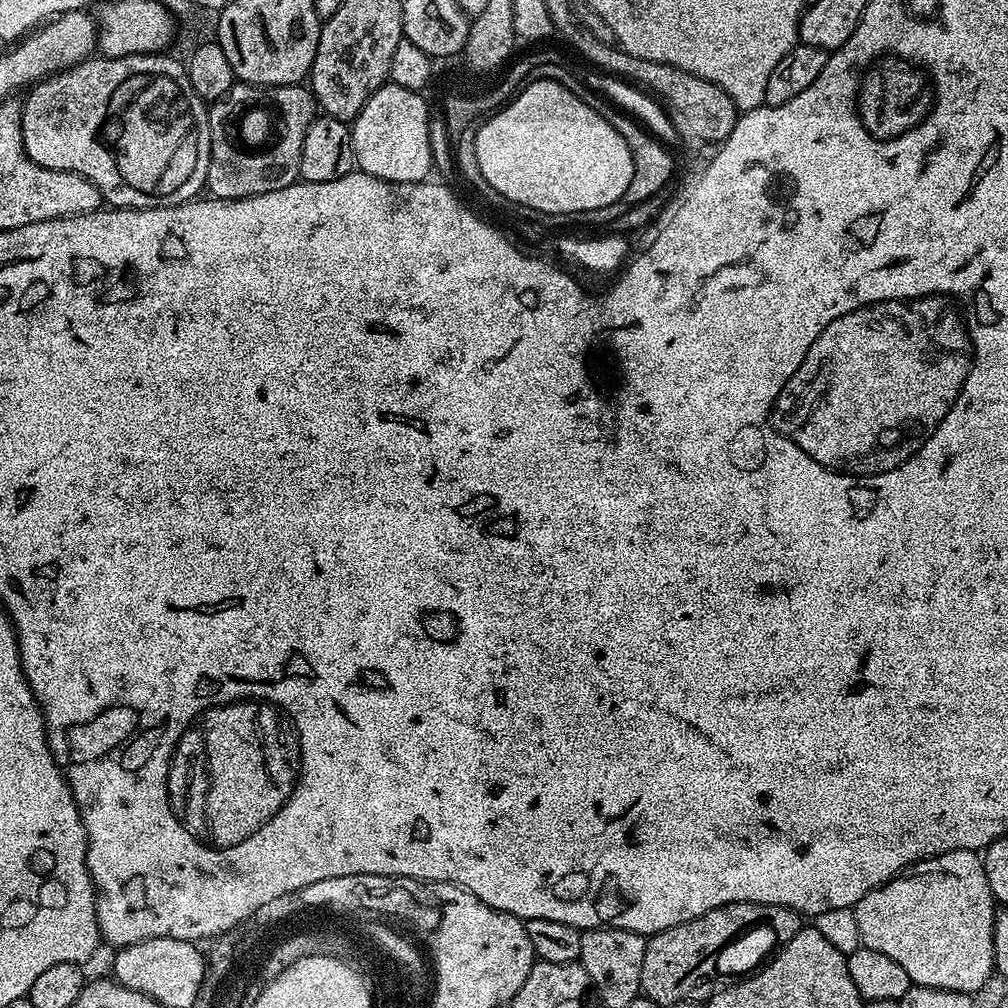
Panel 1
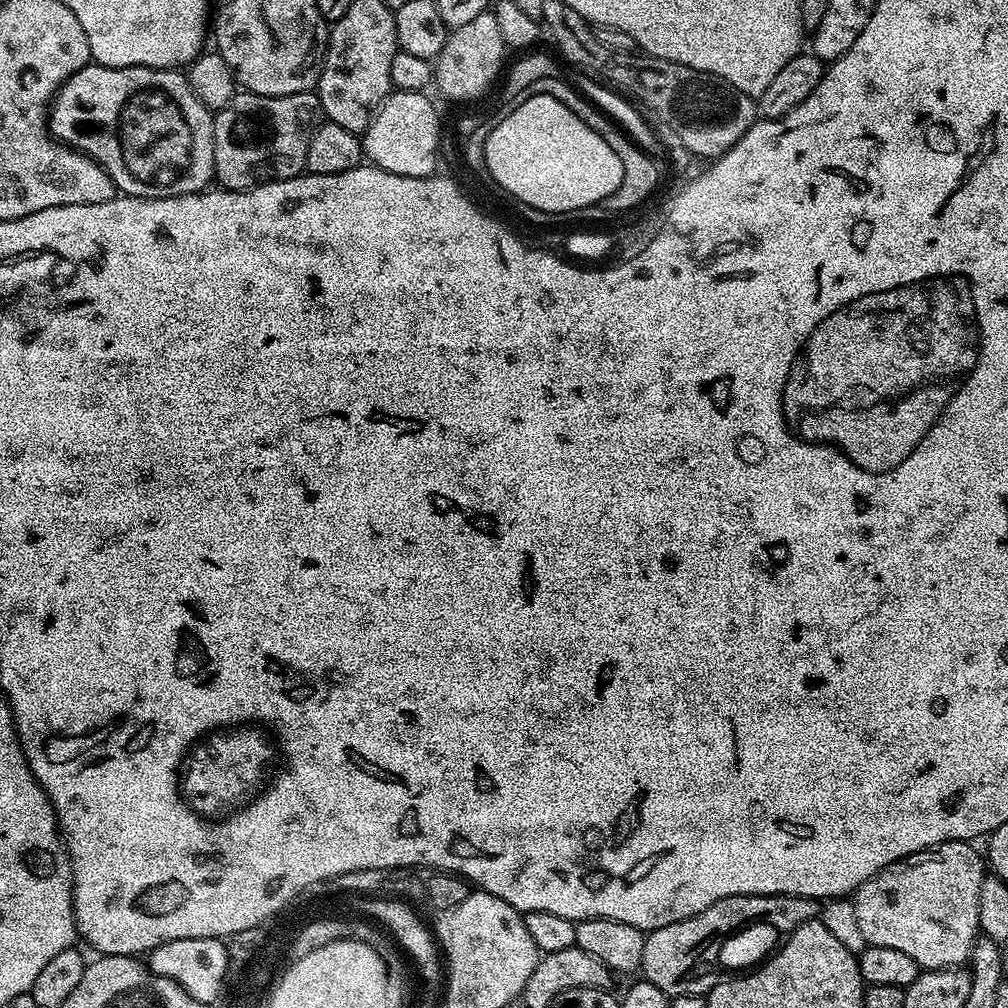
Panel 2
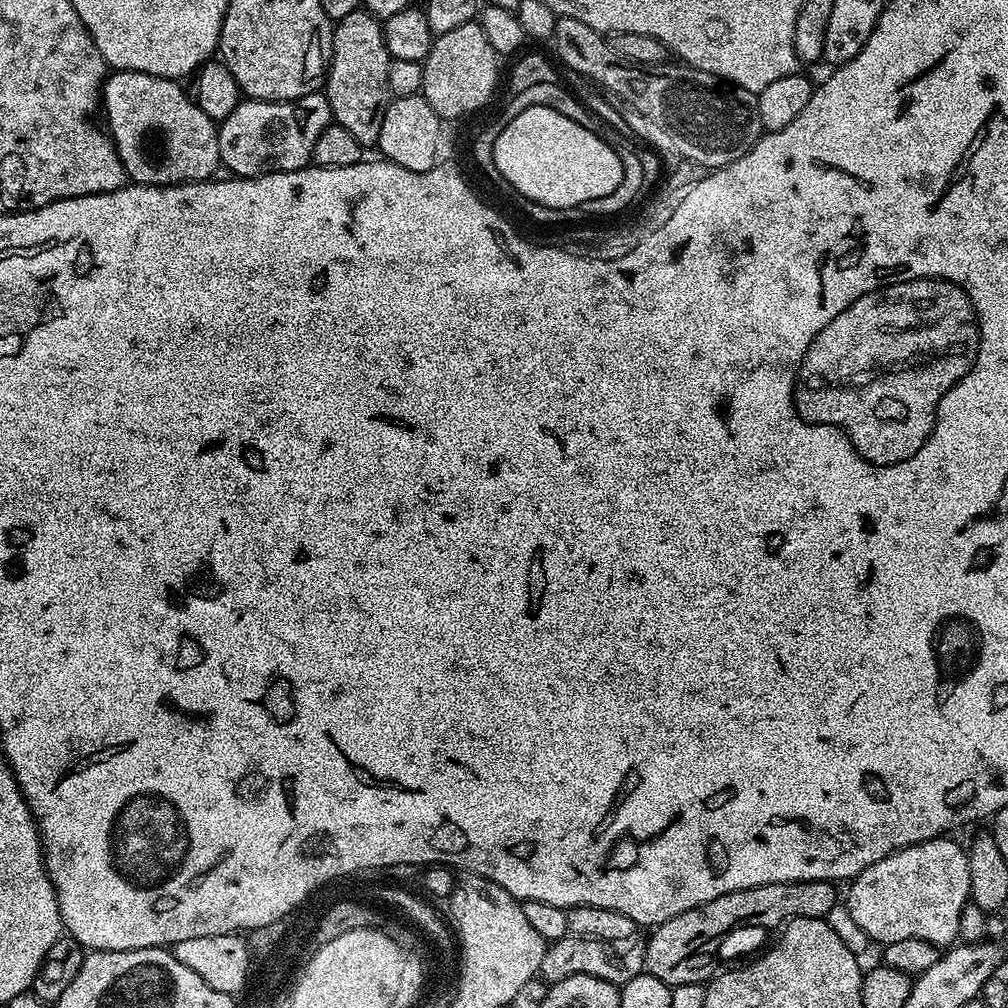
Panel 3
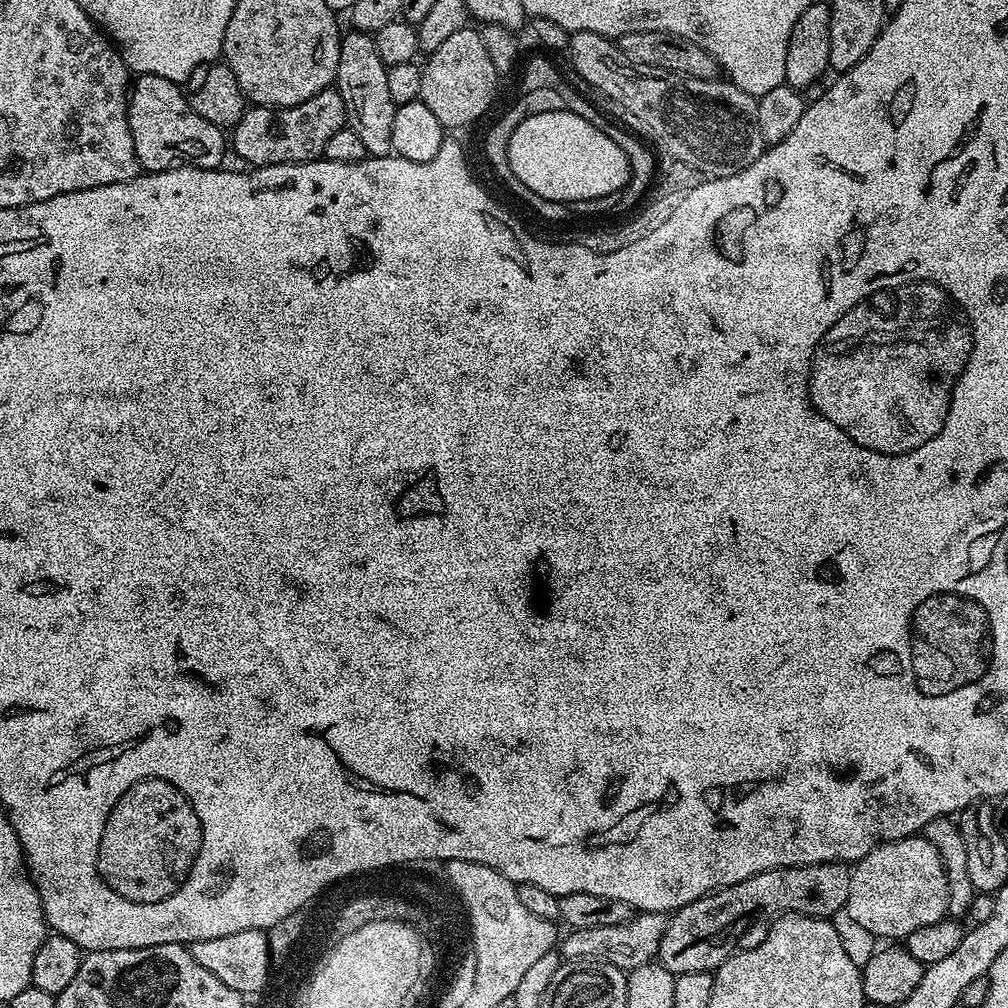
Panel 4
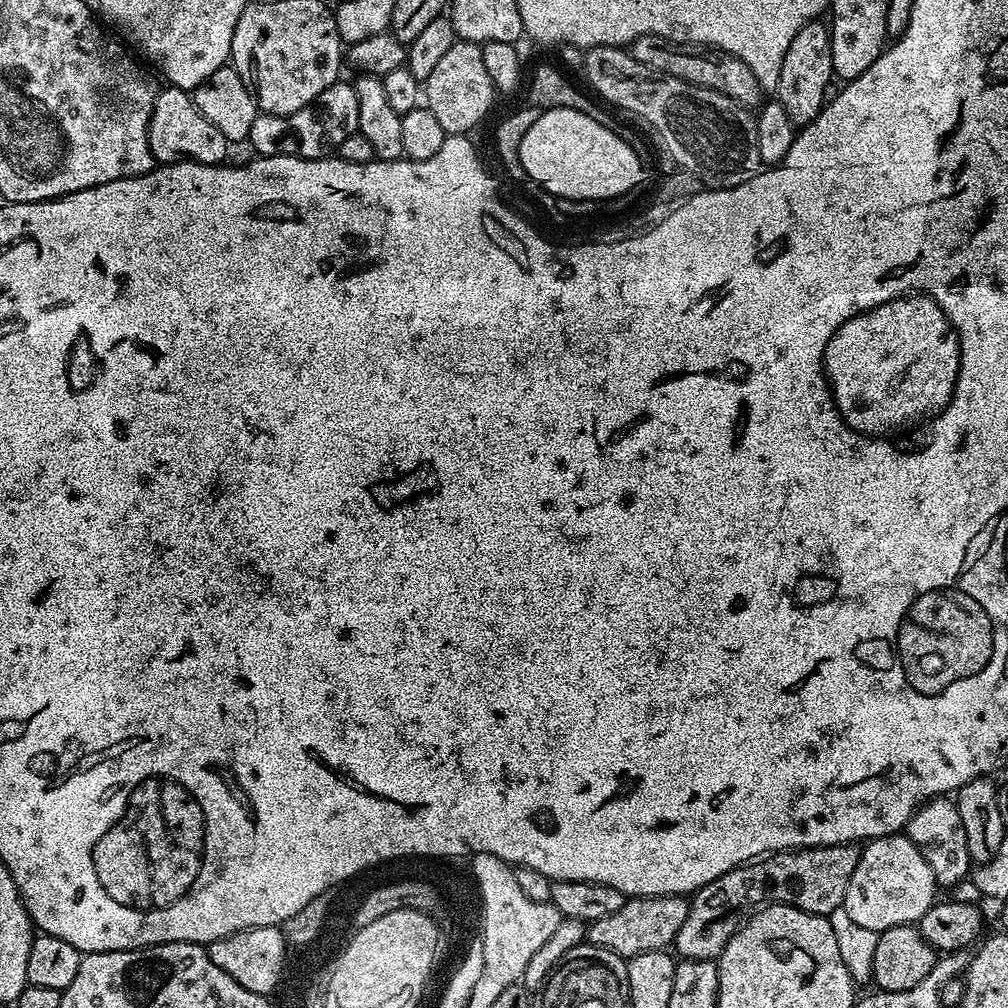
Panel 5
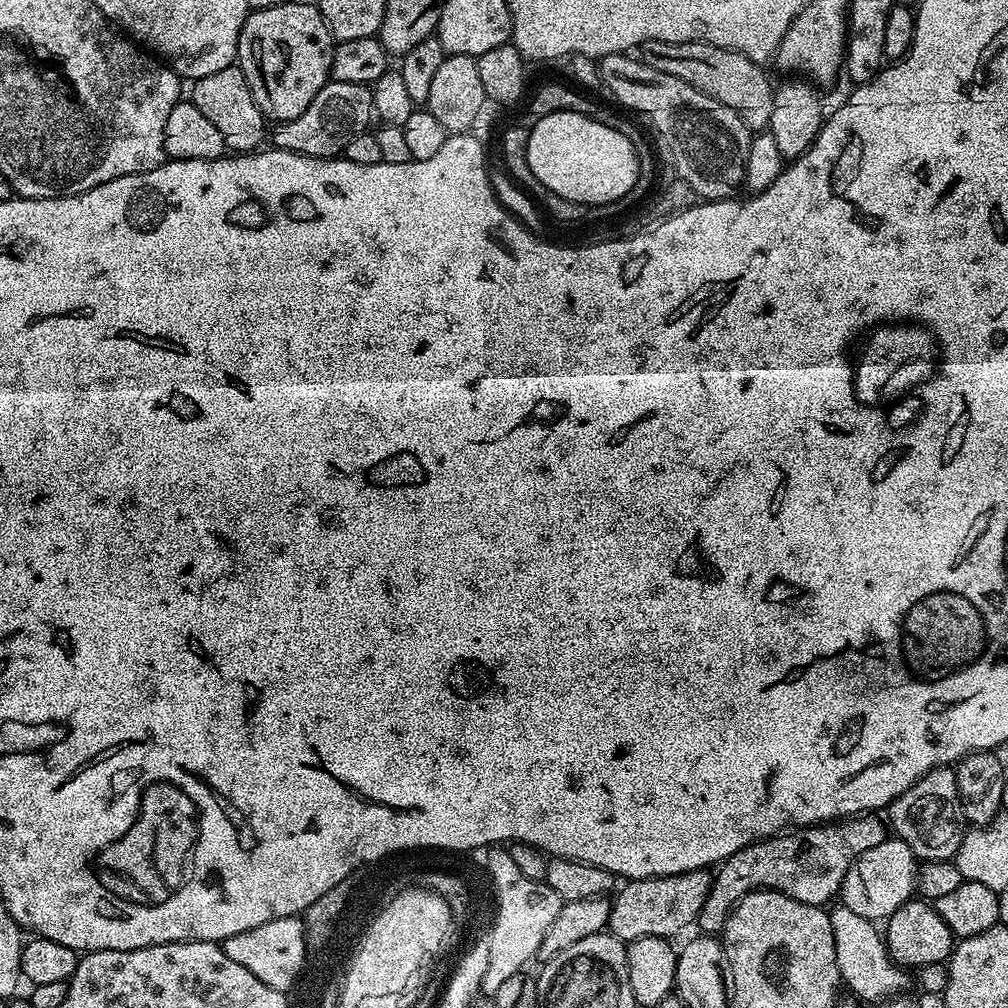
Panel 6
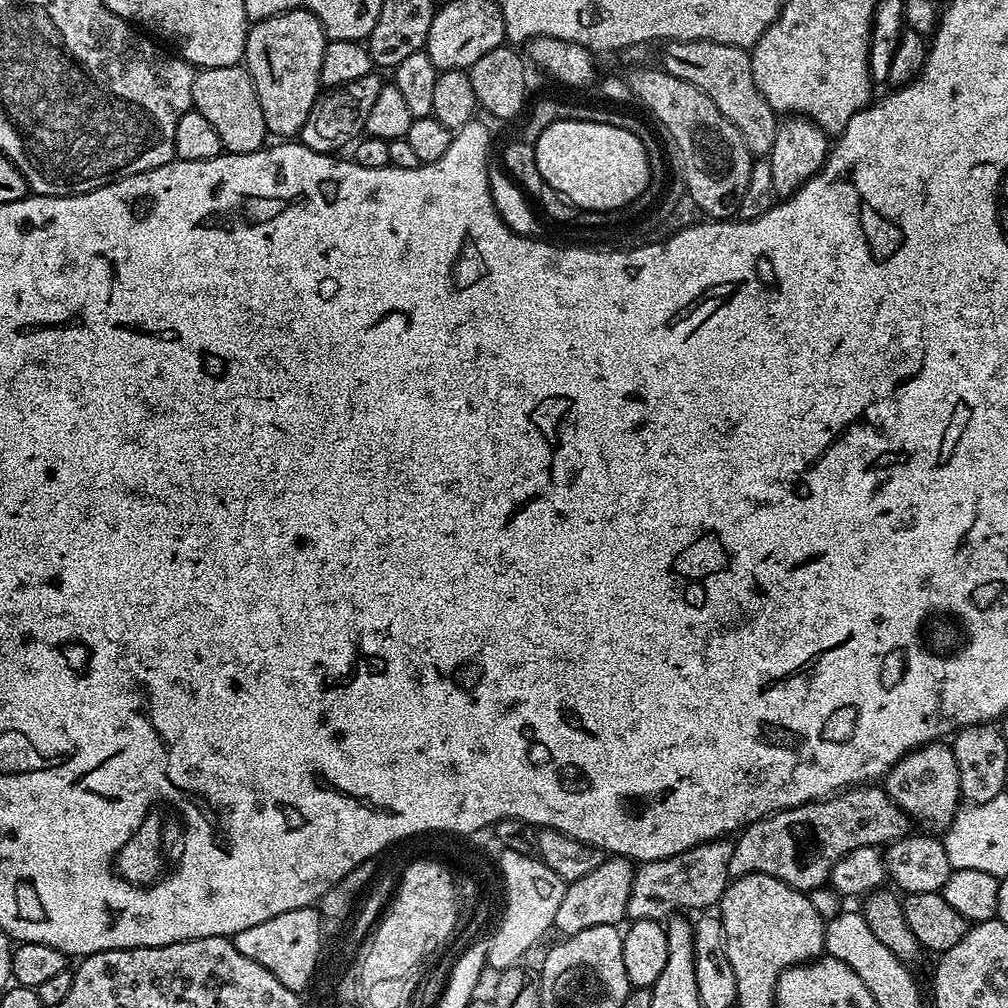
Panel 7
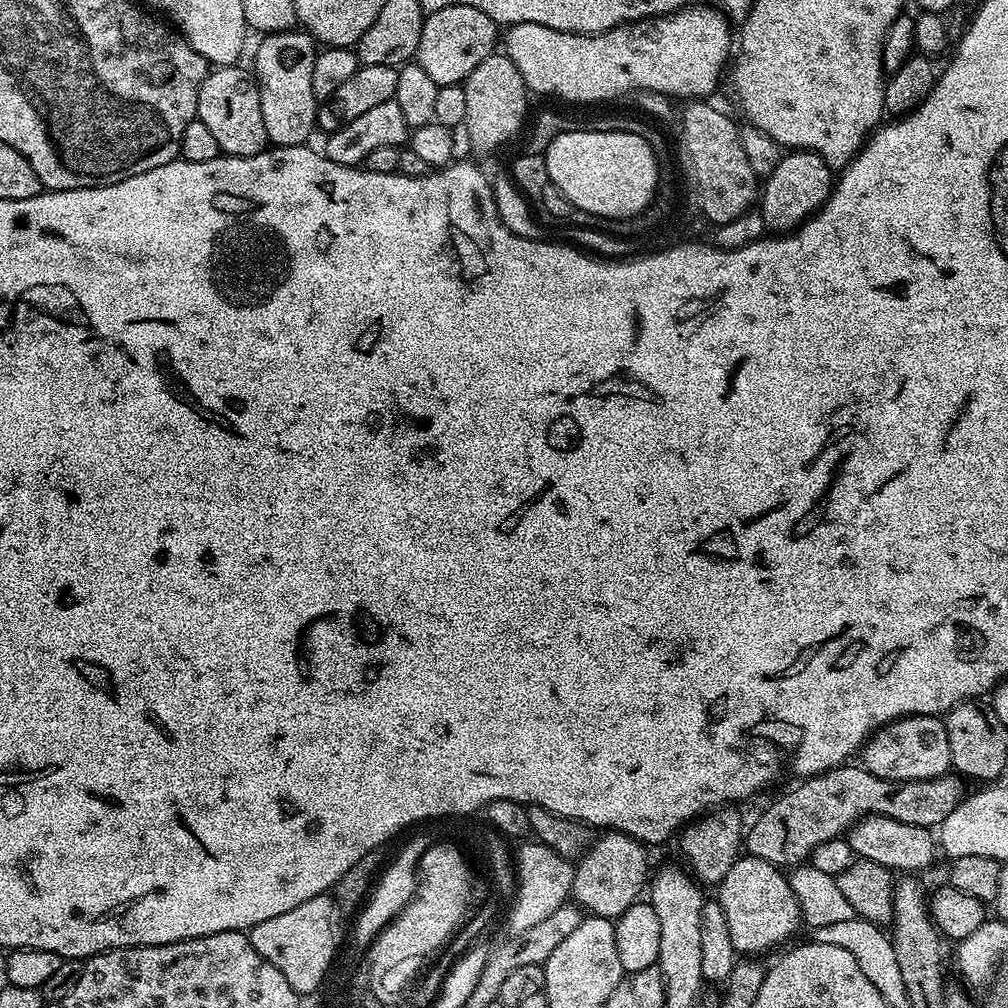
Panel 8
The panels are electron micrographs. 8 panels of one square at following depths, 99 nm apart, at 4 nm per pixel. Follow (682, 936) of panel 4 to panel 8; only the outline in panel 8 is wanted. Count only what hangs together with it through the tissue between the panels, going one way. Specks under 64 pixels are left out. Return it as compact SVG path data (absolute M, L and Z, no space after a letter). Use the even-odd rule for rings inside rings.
M849 762L839 768L831 768L820 776L809 776L801 779L797 788L789 790L785 796L780 796L756 821L752 828L747 829L743 837L743 847L747 855L762 858L766 862L776 865L781 870L791 870L805 863L818 846L826 842L843 837L848 829L863 820L865 816L889 816L892 820L906 822L910 826L922 826L932 830L941 825L943 820L965 795L965 781L959 775L949 774L939 776L936 780L915 780L905 784L893 784L886 778L878 778L870 774L864 767Z

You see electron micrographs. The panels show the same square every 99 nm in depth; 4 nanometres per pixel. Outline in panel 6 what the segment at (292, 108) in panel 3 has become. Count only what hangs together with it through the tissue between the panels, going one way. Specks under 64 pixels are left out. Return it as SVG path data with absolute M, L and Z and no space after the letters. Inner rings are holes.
M329 79L327 84L314 94L314 102L298 114L298 118L281 120L271 129L270 144L273 149L282 152L293 152L299 156L313 156L319 160L336 158L344 151L344 147L358 134L369 131L368 123L374 120L372 106L372 88L358 82L338 82Z

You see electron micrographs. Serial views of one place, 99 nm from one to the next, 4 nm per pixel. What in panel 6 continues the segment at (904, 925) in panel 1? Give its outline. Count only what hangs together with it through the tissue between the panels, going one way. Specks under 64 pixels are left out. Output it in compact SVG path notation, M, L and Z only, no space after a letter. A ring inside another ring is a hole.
M886 838L878 846L870 846L850 866L846 878L840 883L838 900L843 907L854 910L861 918L873 922L887 921L907 900L913 899L918 888L918 861L906 842Z

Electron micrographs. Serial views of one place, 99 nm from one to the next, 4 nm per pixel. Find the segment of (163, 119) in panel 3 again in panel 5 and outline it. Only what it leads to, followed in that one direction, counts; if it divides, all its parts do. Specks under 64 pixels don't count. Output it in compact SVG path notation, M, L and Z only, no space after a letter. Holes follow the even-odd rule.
M164 86L156 93L154 110L148 123L148 141L153 161L161 165L179 164L219 164L223 165L228 156L230 142L213 124L206 122L194 106L191 95L183 88Z

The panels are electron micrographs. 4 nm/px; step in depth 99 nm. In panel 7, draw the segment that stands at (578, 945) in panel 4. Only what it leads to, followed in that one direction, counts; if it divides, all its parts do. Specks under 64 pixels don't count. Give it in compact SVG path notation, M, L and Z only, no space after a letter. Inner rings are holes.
M725 838L699 844L671 858L640 864L631 886L627 919L664 922L678 911L696 912L715 907L732 878L729 874L732 854L733 843Z

